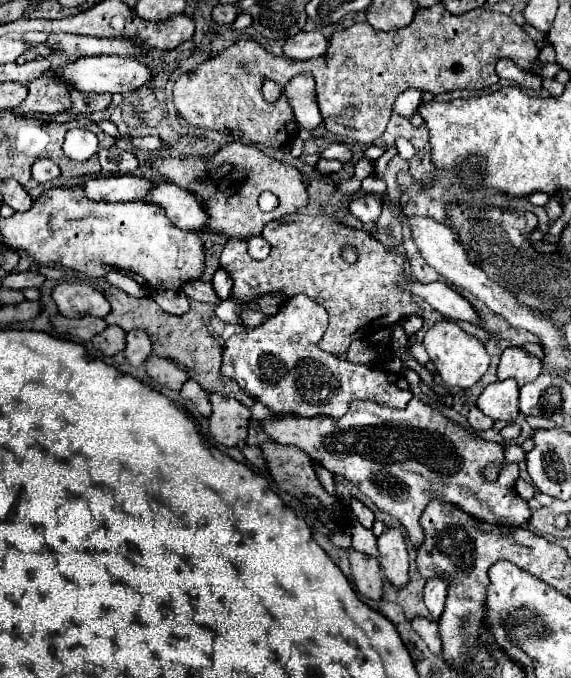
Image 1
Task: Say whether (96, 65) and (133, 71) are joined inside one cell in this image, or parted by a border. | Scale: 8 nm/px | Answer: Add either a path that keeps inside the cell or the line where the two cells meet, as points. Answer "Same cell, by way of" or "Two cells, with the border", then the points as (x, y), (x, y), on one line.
Same cell, by way of (115, 70)

